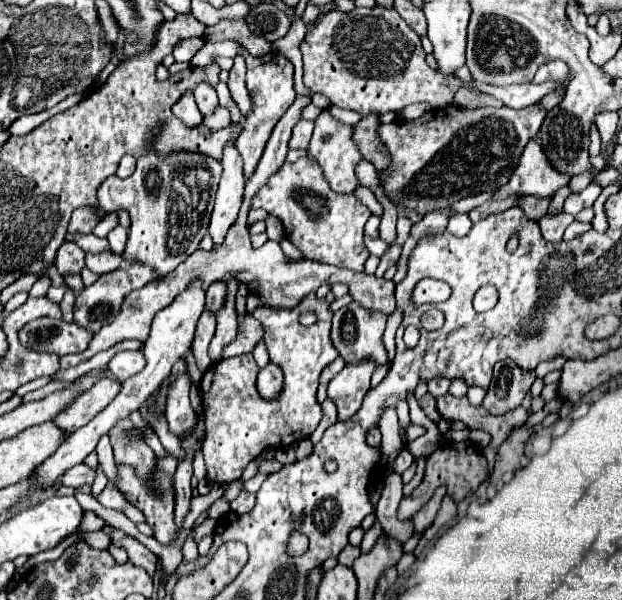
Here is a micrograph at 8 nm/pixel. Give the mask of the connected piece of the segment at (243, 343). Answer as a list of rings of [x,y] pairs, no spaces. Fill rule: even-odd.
[[[249,313],[249,315],[245,315],[245,319],[239,323],[239,333],[237,333],[235,341],[233,341],[229,347],[225,347],[223,357],[233,357],[233,355],[241,355],[241,353],[251,353],[261,339],[263,339],[263,325]]]

